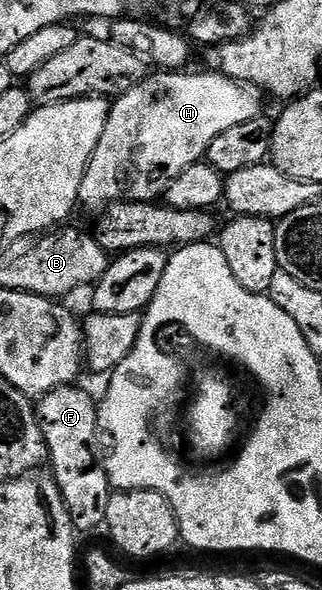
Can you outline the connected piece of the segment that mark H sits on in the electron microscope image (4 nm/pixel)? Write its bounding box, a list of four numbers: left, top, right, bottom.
[78,72,264,212]

